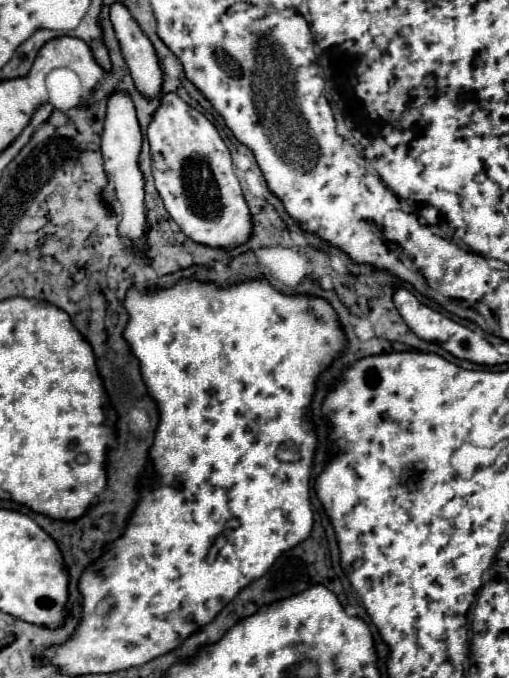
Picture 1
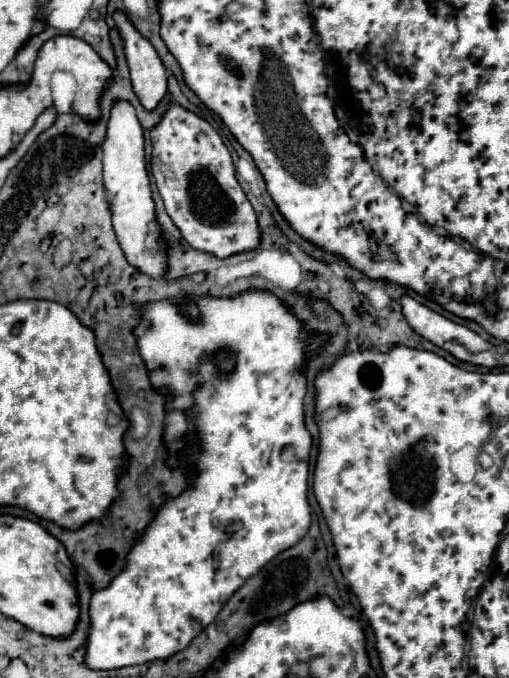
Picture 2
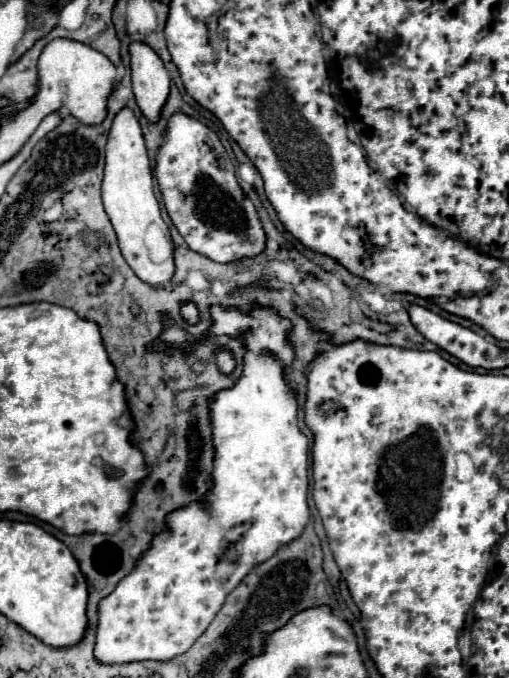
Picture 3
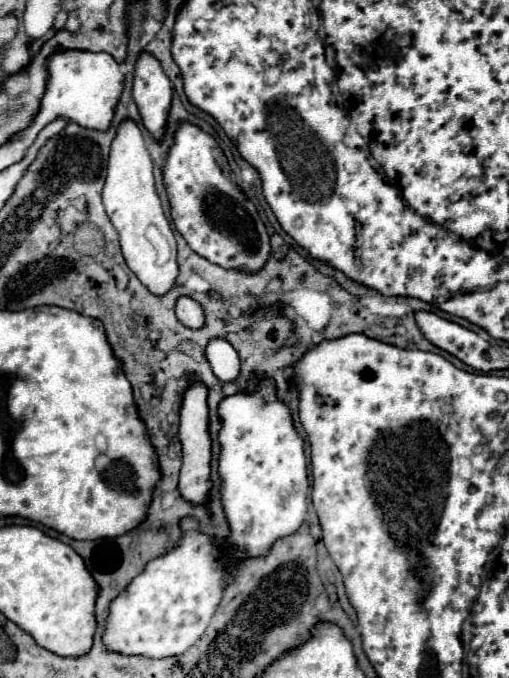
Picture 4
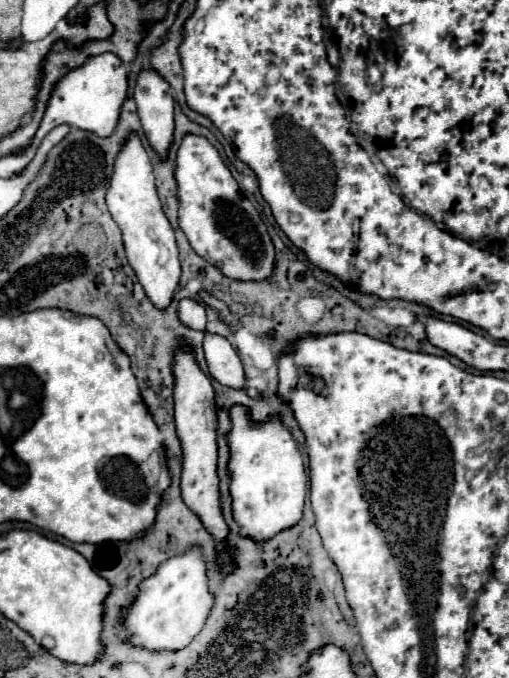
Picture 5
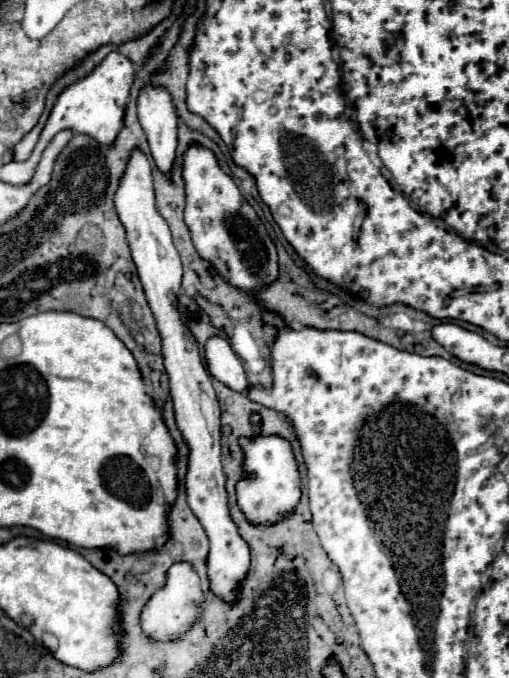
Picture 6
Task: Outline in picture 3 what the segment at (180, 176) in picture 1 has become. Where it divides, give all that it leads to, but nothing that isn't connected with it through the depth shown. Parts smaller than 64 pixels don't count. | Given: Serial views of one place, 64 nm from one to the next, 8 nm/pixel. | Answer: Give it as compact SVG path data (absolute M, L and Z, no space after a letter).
M174 112L170 116L154 168L162 200L186 244L194 252L216 262L252 258L262 254L266 246L266 236L256 208L242 192L234 172L236 168L214 130L182 112Z

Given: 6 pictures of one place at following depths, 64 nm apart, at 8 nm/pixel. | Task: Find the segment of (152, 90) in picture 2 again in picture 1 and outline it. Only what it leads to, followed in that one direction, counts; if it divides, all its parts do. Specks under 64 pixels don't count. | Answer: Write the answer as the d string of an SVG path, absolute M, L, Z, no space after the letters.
M120 2L110 6L110 22L114 26L122 56L130 68L136 88L146 98L156 96L162 86L162 70L152 42L144 36L130 10Z

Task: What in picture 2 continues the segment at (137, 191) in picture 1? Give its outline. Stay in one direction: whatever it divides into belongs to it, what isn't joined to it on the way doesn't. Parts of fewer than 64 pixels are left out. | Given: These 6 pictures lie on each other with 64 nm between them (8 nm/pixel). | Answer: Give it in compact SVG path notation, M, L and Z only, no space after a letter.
M126 100L114 102L102 144L104 152L104 186L110 194L110 212L116 238L124 250L126 260L140 272L162 278L164 252L160 252L160 226L156 224L154 200L150 194L150 180L144 160L144 134L136 118L134 106Z

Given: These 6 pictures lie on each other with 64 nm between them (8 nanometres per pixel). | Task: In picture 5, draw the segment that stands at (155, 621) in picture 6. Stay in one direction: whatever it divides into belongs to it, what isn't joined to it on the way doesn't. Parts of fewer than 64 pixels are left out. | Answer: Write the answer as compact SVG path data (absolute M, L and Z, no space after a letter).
M190 548L188 552L158 564L156 572L140 582L140 592L136 600L126 608L128 614L122 622L128 630L128 642L136 648L146 648L152 652L182 650L204 628L212 606L214 594L208 588L202 550Z

